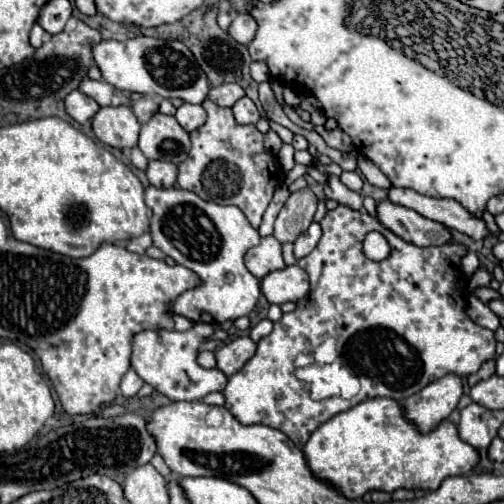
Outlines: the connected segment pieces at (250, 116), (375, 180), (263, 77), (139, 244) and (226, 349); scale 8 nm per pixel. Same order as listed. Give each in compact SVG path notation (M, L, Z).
M242 97L240 101L236 101L236 105L232 109L234 109L234 117L240 125L248 125L248 123L256 125L260 119L260 113L258 113L254 101L248 97Z
M358 155L356 161L358 161L358 171L360 171L372 185L382 187L382 189L388 189L388 187L390 187L388 177L386 177L370 159L366 159L364 155Z
M254 61L252 65L250 65L250 73L252 73L252 79L256 81L256 83L262 83L262 81L268 81L268 67L266 67L266 63L264 61Z
M144 233L144 235L140 235L140 237L130 239L128 245L126 245L126 249L132 251L132 253L144 253L150 245L152 245L152 237L150 237L150 233Z
M238 337L216 351L216 367L226 375L234 375L256 353L256 343L250 337Z

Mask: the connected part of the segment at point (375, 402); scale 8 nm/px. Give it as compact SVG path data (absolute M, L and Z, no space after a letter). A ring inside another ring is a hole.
M368 399L356 407L322 423L302 447L306 463L312 475L332 487L336 487L346 499L360 499L368 491L396 491L396 489L424 489L434 491L448 475L466 475L476 463L478 453L474 447L458 437L458 429L450 421L442 421L438 429L420 433L402 413L402 407L394 399Z

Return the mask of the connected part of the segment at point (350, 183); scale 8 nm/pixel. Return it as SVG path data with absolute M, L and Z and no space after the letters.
M344 171L344 185L352 191L362 191L362 179L356 171Z

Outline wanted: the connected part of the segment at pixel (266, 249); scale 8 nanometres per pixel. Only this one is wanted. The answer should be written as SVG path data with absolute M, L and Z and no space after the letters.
M272 235L264 237L260 245L248 249L244 263L246 263L248 271L258 279L262 279L264 275L268 275L272 271L286 267L284 259L282 259L282 247Z

